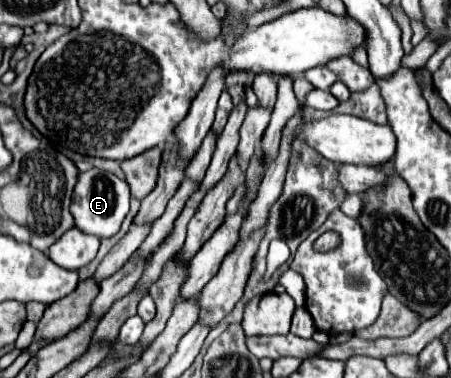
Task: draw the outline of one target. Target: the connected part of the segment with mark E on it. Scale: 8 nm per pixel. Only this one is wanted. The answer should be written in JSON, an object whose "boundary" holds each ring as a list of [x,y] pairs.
{"boundary":[[[93,167],[85,173],[79,173],[77,185],[73,189],[73,203],[71,203],[71,213],[75,217],[75,225],[83,233],[97,235],[99,239],[113,237],[119,231],[125,215],[129,213],[129,199],[131,199],[131,193],[129,193],[127,181],[115,177],[113,173],[101,171],[97,167]]]}

